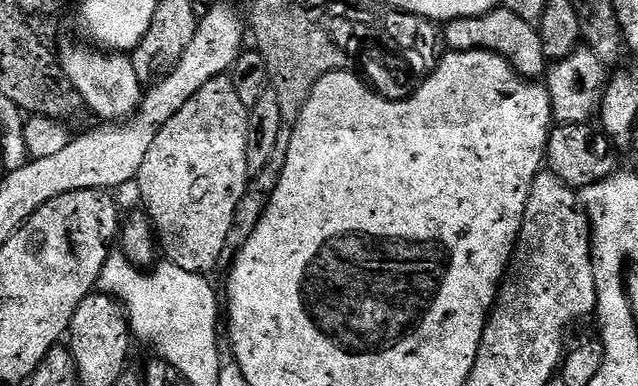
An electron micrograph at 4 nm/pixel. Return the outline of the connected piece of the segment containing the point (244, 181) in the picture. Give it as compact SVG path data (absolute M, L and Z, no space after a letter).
M221 76L210 80L210 84L198 88L170 120L154 136L146 160L142 160L140 173L135 185L140 185L142 209L152 222L152 229L158 239L159 249L169 262L205 276L220 262L220 257L228 250L228 237L238 212L238 200L250 189L248 172L248 115L250 110L243 106L235 92L231 77Z

